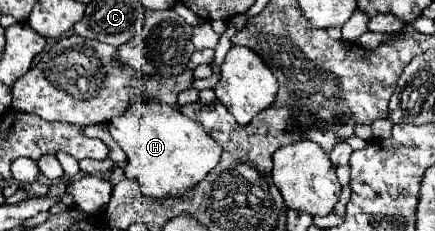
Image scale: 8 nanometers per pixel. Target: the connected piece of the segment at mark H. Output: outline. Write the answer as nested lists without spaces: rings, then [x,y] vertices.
[[[135,101],[123,117],[115,117],[109,121],[109,131],[117,145],[127,153],[125,177],[137,181],[147,197],[181,197],[183,193],[195,189],[195,185],[219,163],[221,157],[221,147],[203,131],[197,121],[191,121],[179,109],[159,105],[157,101]]]

